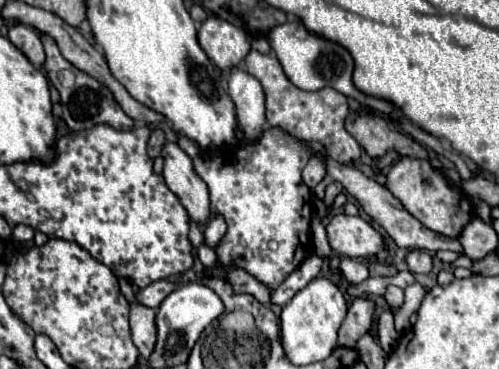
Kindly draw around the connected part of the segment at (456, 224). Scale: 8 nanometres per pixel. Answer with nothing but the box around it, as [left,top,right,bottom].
[385,158,473,238]

